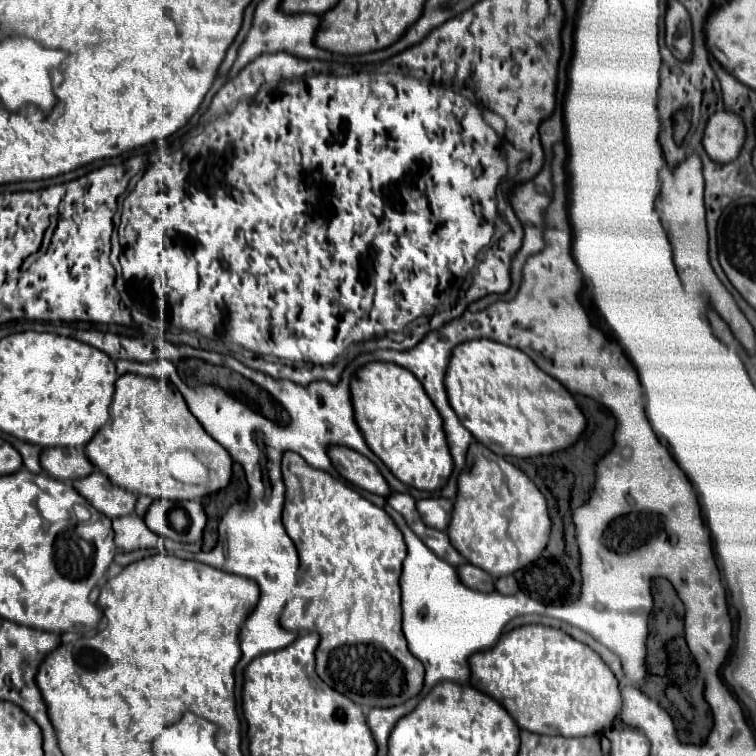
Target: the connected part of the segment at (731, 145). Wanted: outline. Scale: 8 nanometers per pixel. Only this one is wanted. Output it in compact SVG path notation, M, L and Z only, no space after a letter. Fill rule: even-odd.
M722 110L708 118L706 132L702 138L704 150L714 162L732 162L738 158L746 140L746 126L734 112Z

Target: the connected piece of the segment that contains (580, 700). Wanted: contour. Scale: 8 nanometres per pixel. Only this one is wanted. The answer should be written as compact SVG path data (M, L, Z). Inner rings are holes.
M520 626L504 634L496 648L470 658L470 684L496 698L516 720L534 734L590 736L610 730L620 716L622 694L618 678L586 644L550 626Z

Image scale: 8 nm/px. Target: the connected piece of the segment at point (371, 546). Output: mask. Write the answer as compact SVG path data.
M286 452L282 476L288 490L284 526L300 554L300 584L284 608L282 624L287 630L318 632L322 642L316 650L316 674L334 690L364 708L398 706L420 694L424 666L410 654L402 634L400 574L406 558L406 542L394 520L378 506L360 496L352 486L316 470L296 452Z

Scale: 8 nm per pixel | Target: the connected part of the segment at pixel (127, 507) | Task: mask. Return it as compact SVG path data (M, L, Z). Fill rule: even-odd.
M94 470L94 474L76 480L74 488L102 514L106 514L108 518L118 518L118 516L128 516L134 512L134 504L136 504L136 496L122 490L120 486L110 488L110 480Z

